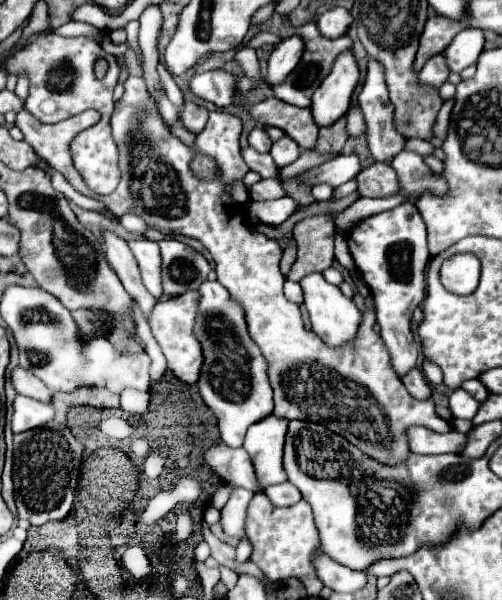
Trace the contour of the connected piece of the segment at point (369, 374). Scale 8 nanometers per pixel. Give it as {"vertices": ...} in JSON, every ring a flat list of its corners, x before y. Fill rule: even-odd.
{"vertices":[[136,77,128,79,124,95,120,103,116,103,114,111,114,139,120,147,122,181,112,195,98,195,90,191,88,185,82,185,82,177,74,169,66,151,66,143,72,139,70,119,56,125,44,125,30,117,30,113,18,113,16,127,24,133,26,143,30,143,34,151,48,161,48,165,58,169,76,191,106,203,120,217,124,213,140,215,146,225,160,229,164,235,178,233,198,239,210,251,218,281,236,301,242,303,250,337,256,341,268,361,276,415,284,419,306,419,320,423,346,437,370,459,386,465,402,463,408,457,408,427,420,425,436,433,450,431,450,423,436,415,434,401,418,401,410,397,400,377,394,375,386,345,372,329,376,323,372,297,366,299,368,313,364,313,364,321,356,337,358,341,350,343,346,349,330,349,314,331,304,329,298,305,290,303,282,293,279,264,283,251,275,240,252,231,242,215,244,205,238,205,228,191,250,171,240,155,238,137,242,123,238,117,224,111,210,113,206,129,196,137,194,147,188,147,170,135,170,129,146,93,144,81],[198,153,216,161,220,169,218,179,206,181,194,175,190,161]]}

